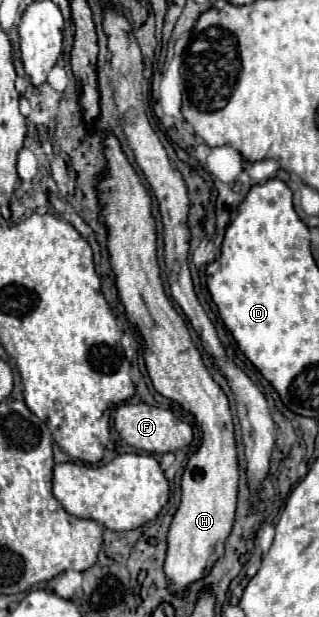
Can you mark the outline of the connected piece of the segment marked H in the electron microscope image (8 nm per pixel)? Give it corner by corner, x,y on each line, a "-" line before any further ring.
114,133
102,139
106,169
98,175
96,193
100,207
100,223
106,227
106,245
110,267
116,275
116,287
126,315
136,325
144,341
144,363
154,389
180,403
196,417
202,429
202,445
188,459
182,473
182,497
168,531
168,555
164,571
170,577
170,589
184,595
188,585
200,579
214,561
224,553
224,541
230,535
236,511
238,491
238,455
234,441
234,423
228,399
220,385
206,369
184,319
174,311
164,293
160,267
156,259
156,223
152,217
152,201
140,177
126,159

